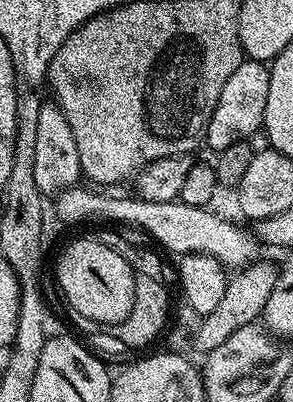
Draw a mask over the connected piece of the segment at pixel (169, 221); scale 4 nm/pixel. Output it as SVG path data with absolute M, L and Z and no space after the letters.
M76 185L68 191L60 191L54 203L55 211L63 223L83 223L86 219L112 219L115 223L128 223L131 227L148 231L164 252L172 251L175 257L208 255L221 261L228 269L243 268L260 258L261 244L258 238L248 228L247 232L245 228L214 215L214 210L185 205L181 201L162 203L130 198L114 199L111 195L98 195L95 191L86 191L83 185Z

